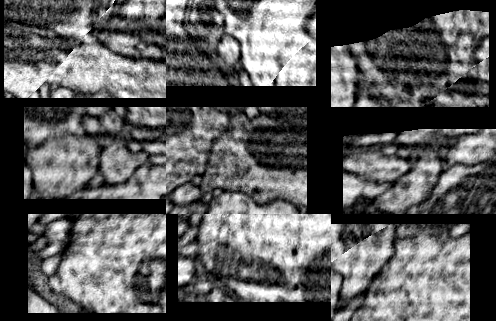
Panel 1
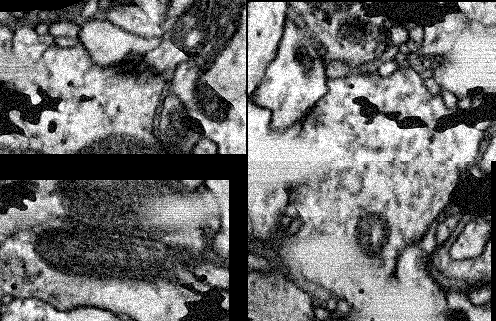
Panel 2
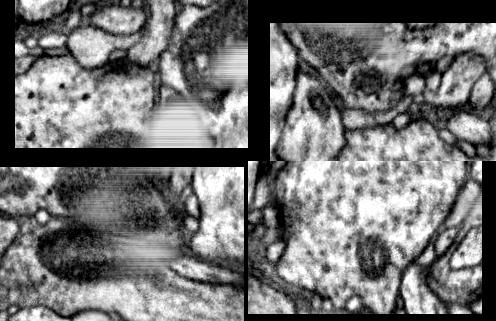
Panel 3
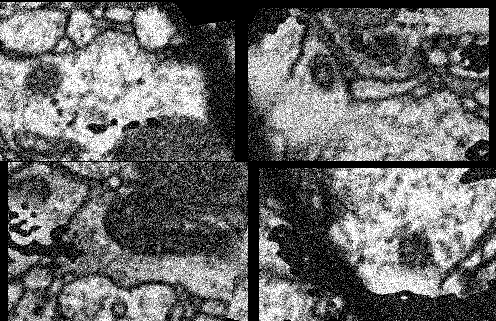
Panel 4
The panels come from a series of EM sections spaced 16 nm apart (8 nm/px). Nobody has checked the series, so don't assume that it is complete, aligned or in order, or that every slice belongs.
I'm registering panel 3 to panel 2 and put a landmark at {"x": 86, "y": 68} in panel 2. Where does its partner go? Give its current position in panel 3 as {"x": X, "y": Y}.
{"x": 76, "y": 72}

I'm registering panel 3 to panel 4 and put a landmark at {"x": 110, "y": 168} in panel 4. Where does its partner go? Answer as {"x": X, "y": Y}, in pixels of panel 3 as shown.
{"x": 37, "y": 203}

